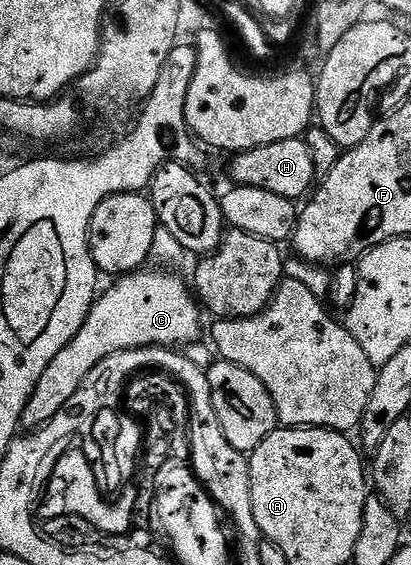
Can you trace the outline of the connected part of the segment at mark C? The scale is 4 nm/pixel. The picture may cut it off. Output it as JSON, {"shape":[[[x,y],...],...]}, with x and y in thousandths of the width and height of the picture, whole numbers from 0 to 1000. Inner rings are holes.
{"shape":[[[336,480],[282,492],[275,512],[243,520],[229,531],[221,550],[192,579],[182,600],[124,635],[114,657],[95,664],[75,706],[51,736],[51,752],[63,761],[97,759],[127,742],[146,724],[165,719],[173,699],[192,692],[209,664],[234,657],[270,628],[311,618],[360,618],[365,614],[457,614],[487,605],[491,549],[465,517],[428,490],[421,480]]]}

